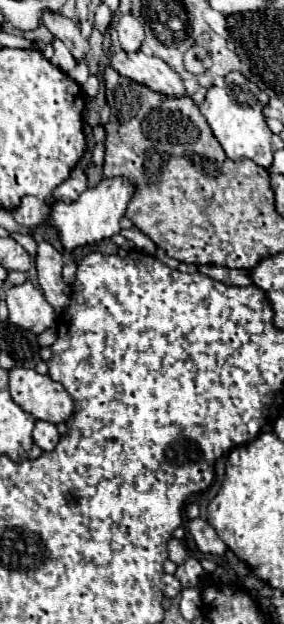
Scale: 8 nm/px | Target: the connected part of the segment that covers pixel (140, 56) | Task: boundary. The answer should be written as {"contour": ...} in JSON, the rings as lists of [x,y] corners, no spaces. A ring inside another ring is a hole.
{"contour":[[[119,51],[111,59],[111,67],[123,77],[129,77],[161,95],[183,97],[187,93],[181,77],[163,59],[145,55],[143,51]]]}

